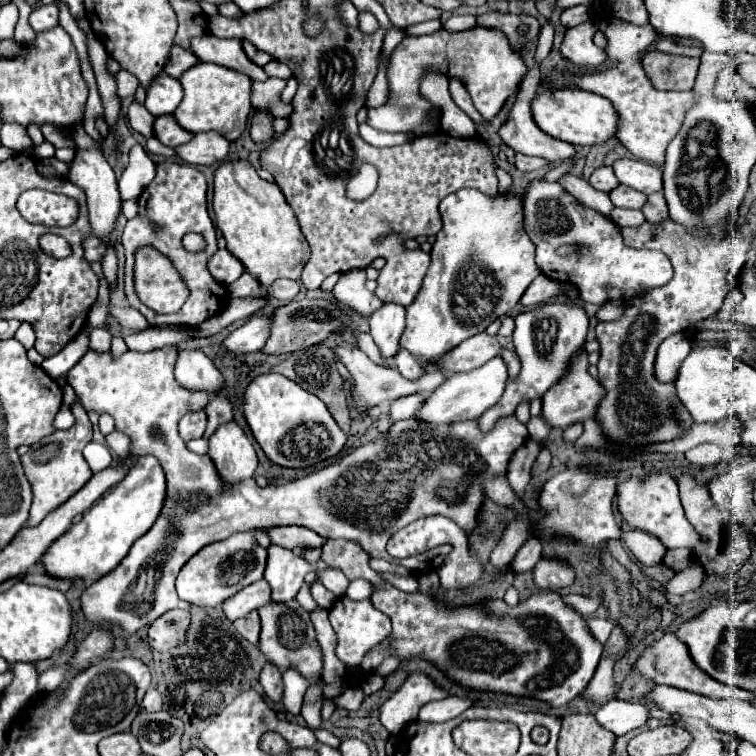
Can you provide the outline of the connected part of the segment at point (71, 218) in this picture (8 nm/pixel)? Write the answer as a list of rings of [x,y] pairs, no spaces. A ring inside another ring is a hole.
[[[26,191],[18,199],[18,211],[30,223],[46,227],[68,227],[78,219],[74,199],[50,191]]]

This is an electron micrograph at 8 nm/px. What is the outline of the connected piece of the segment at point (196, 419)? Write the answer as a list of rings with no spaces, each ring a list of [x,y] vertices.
[[[190,411],[180,419],[180,437],[184,441],[198,439],[206,431],[207,415],[205,411]]]

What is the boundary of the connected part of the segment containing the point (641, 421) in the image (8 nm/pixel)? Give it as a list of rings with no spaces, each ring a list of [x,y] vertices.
[[[672,219],[660,225],[646,221],[640,227],[624,227],[622,235],[628,247],[662,251],[674,267],[674,277],[668,285],[652,289],[642,297],[628,299],[622,319],[598,323],[596,327],[600,343],[598,381],[606,387],[596,417],[602,421],[602,429],[610,439],[622,441],[630,447],[640,447],[682,435],[682,427],[672,417],[672,409],[678,403],[674,383],[658,383],[654,379],[658,345],[668,335],[684,331],[690,323],[714,317],[720,311],[724,297],[734,287],[728,259],[746,259],[752,239],[744,239],[736,231],[722,241],[700,241]]]

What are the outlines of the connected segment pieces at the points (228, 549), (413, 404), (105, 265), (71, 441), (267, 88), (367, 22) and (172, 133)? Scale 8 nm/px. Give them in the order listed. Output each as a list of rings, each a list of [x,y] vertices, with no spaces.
[[[240,531],[224,541],[202,547],[202,551],[198,551],[198,555],[194,555],[182,567],[176,579],[176,589],[180,599],[196,607],[216,607],[224,603],[228,597],[236,595],[246,585],[260,581],[264,577],[264,565],[266,565],[266,549],[254,543],[252,533]]]
[[[414,393],[414,395],[406,395],[402,399],[392,401],[392,405],[390,405],[392,421],[400,421],[400,419],[412,417],[414,411],[418,411],[418,407],[422,407],[422,399],[424,399],[424,395]]]
[[[108,247],[106,255],[104,255],[104,259],[102,259],[102,269],[104,269],[104,275],[106,275],[108,283],[114,283],[114,279],[116,279],[116,263],[118,263],[116,251]]]
[[[80,399],[74,401],[72,409],[76,415],[74,427],[40,439],[38,443],[30,445],[30,449],[20,457],[24,475],[32,485],[32,507],[30,507],[30,517],[28,517],[30,527],[36,527],[48,513],[52,513],[56,507],[66,503],[66,499],[70,499],[76,491],[80,491],[94,475],[86,459],[82,457],[84,445],[92,441],[92,425],[90,425],[88,413],[82,407]]]
[[[268,78],[266,81],[253,81],[252,83],[252,105],[258,111],[266,111],[272,117],[288,117],[290,105],[282,103],[280,93],[285,88],[287,80]]]
[[[360,13],[360,15],[358,15],[358,27],[360,27],[362,31],[366,31],[366,33],[372,33],[372,31],[378,29],[378,21],[374,19],[372,13]]]
[[[174,115],[158,117],[156,123],[154,123],[154,133],[156,133],[156,139],[162,141],[164,145],[168,145],[168,147],[184,145],[184,143],[188,143],[194,137],[194,133],[184,131],[178,125],[178,121],[174,121]]]

